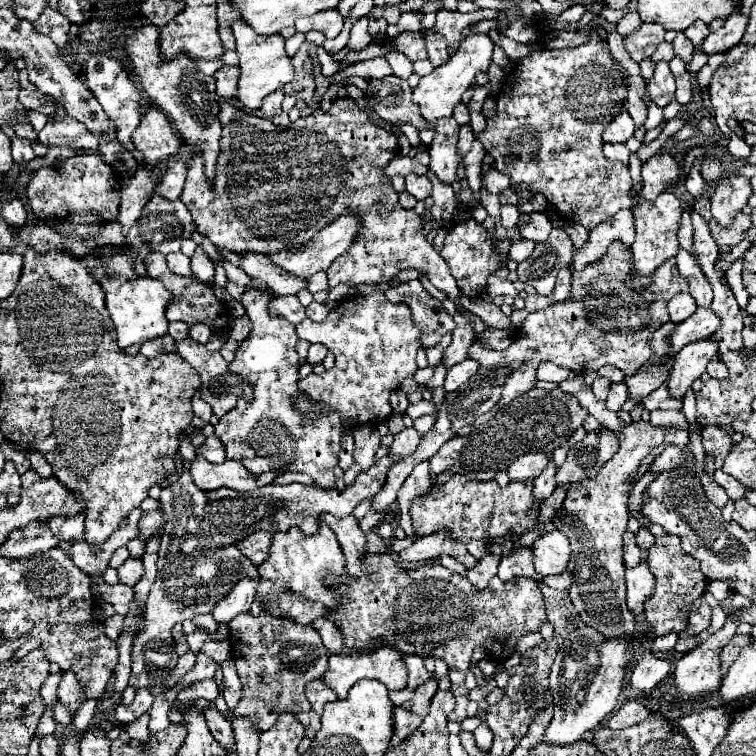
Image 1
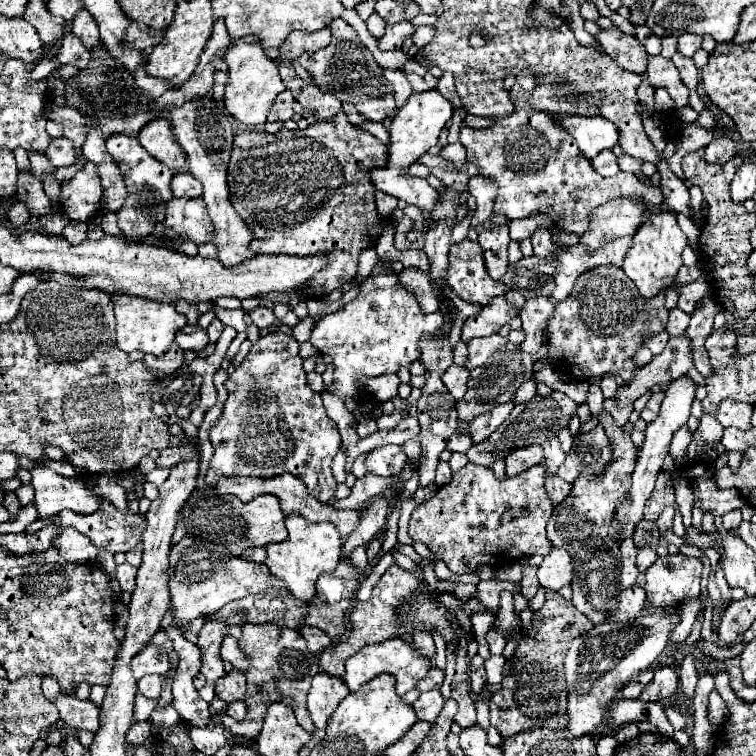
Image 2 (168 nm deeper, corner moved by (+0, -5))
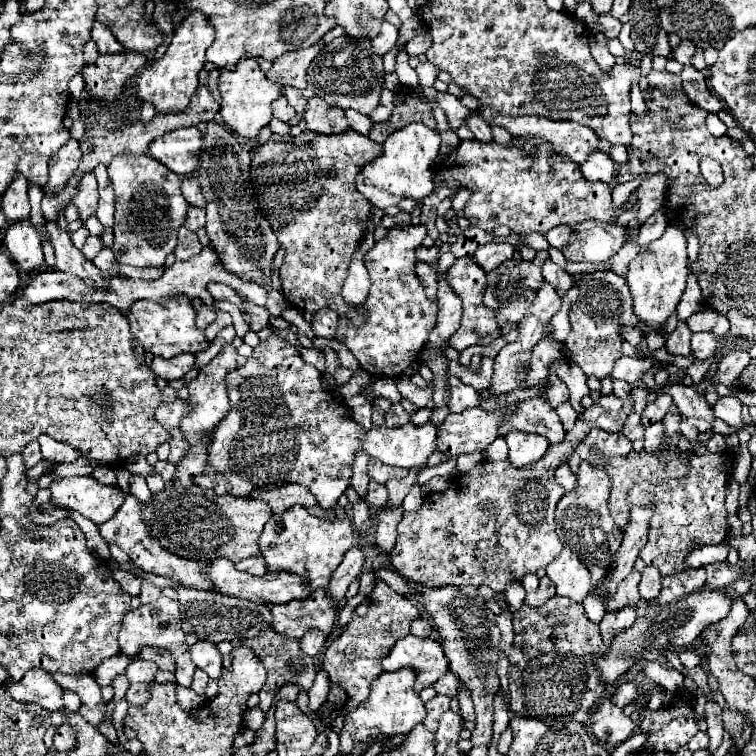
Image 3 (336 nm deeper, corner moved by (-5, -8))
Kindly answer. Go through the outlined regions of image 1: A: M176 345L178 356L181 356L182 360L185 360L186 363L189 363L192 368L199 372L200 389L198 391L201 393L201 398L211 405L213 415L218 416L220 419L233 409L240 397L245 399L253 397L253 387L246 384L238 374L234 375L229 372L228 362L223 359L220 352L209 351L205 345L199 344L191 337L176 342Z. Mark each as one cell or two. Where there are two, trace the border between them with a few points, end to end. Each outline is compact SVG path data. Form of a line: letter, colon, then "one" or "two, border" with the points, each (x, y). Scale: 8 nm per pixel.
A: one

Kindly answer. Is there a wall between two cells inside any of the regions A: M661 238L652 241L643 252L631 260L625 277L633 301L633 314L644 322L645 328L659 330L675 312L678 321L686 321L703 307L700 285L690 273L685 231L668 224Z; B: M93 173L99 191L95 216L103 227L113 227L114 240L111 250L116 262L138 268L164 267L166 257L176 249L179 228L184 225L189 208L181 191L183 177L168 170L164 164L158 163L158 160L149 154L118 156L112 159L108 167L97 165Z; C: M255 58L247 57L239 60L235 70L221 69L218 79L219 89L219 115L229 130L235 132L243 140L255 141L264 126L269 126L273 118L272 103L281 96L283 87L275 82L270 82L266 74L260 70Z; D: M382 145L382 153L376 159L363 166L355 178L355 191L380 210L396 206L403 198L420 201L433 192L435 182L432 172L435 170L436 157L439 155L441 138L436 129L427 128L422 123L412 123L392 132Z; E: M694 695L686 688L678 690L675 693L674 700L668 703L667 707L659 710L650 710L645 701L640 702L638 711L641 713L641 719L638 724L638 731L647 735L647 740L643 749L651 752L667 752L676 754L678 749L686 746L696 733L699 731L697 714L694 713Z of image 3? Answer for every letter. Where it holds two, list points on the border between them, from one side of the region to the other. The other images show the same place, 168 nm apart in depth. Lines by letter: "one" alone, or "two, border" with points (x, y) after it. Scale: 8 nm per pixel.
A: two, border (689, 272), (685, 288), (675, 311)
B: two, border (107, 167), (108, 179), (114, 192), (113, 226)
C: one
D: one
E: one

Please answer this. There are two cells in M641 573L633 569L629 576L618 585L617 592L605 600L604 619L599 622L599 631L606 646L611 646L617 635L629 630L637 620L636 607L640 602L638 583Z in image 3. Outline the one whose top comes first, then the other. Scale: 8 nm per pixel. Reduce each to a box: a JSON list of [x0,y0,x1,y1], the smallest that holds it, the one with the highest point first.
[[605,569,641,612],[599,607,637,646]]

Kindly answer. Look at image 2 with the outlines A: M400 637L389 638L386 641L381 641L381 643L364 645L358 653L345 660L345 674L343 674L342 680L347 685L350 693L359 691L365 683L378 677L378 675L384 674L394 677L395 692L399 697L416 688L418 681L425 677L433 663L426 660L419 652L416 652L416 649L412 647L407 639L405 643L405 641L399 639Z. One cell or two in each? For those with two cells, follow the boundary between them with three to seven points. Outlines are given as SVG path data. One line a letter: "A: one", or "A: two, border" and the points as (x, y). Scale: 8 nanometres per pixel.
A: one

